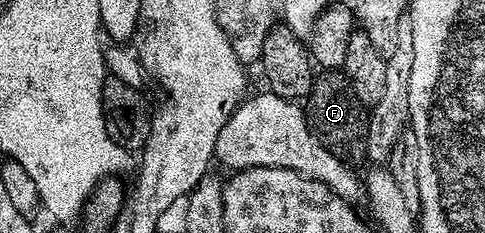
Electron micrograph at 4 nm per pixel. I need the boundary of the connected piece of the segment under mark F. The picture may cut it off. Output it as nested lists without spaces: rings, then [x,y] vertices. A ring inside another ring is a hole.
[[[323,70],[311,81],[311,92],[305,97],[307,125],[311,133],[341,162],[359,166],[367,160],[367,117],[365,105],[353,94],[351,83],[342,70]]]

